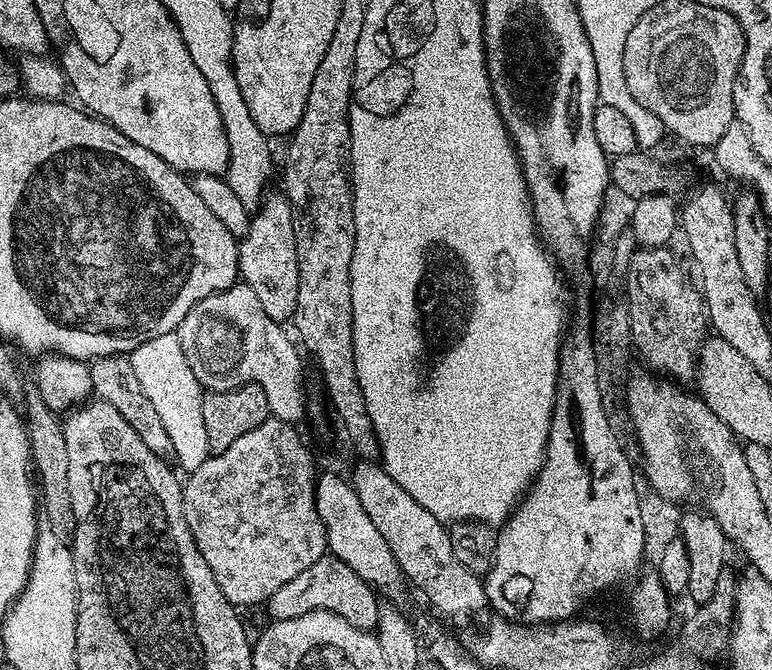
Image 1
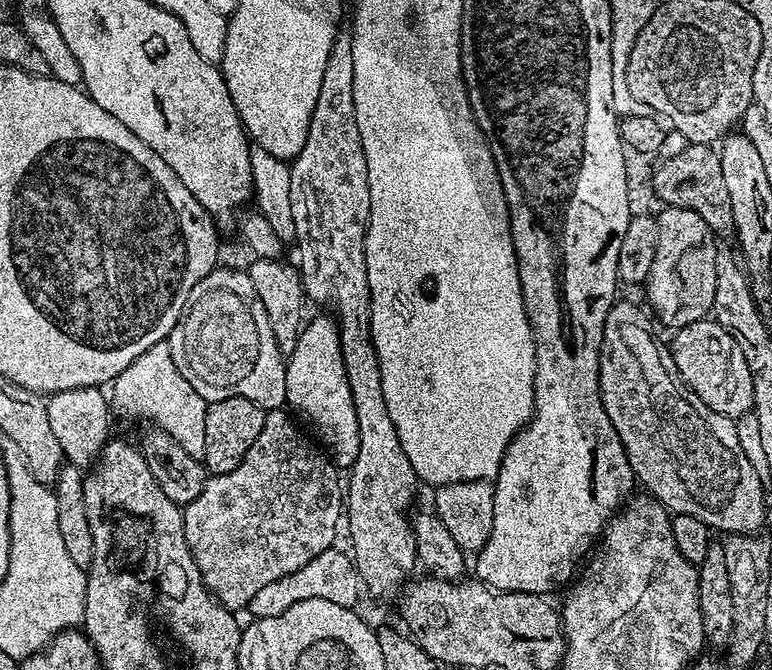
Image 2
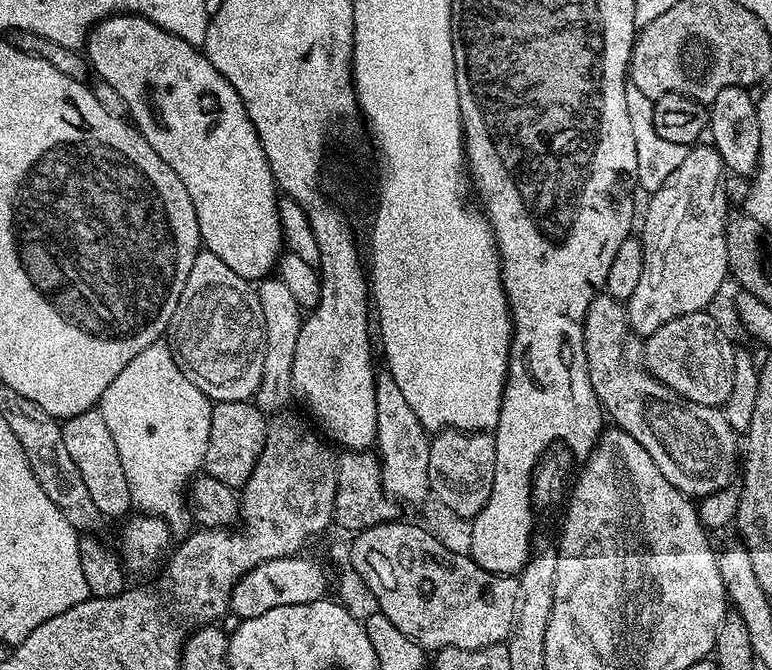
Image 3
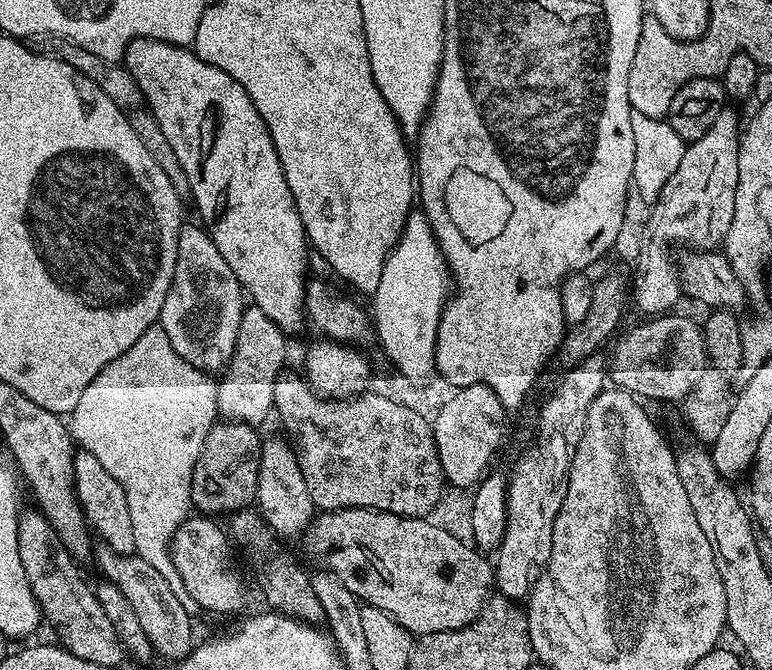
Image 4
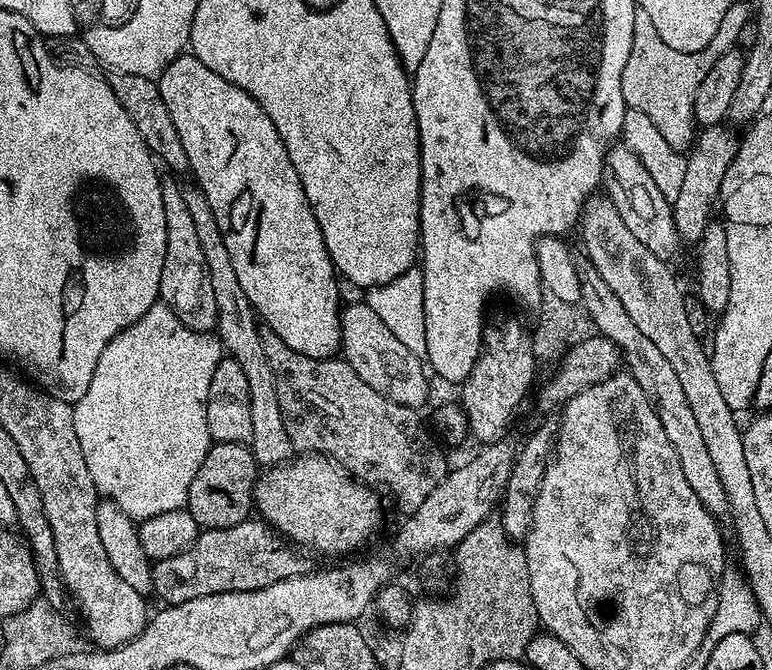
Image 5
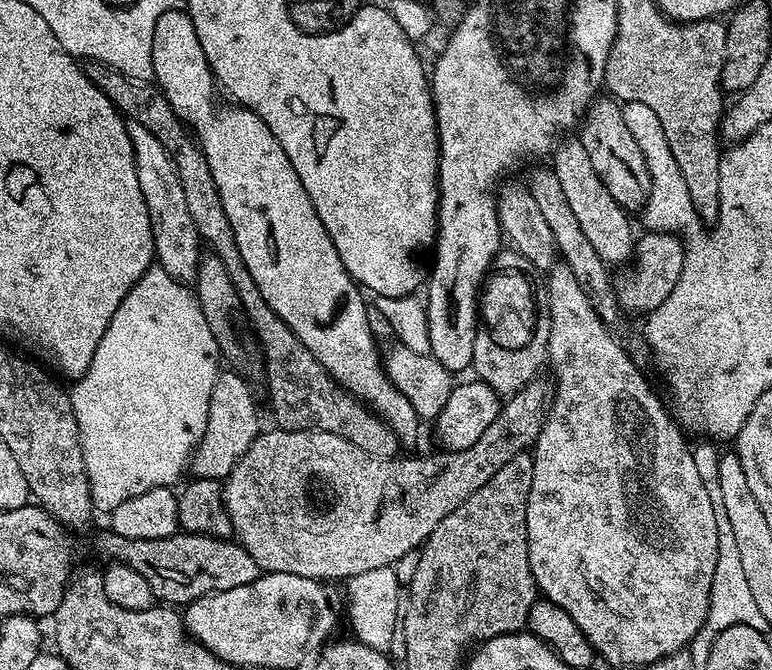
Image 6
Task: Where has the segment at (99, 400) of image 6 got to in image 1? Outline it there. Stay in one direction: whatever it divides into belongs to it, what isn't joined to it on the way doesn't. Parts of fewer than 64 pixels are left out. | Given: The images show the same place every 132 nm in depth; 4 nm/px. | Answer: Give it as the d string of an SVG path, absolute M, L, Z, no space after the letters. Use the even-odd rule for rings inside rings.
M167 332L158 338L150 338L150 342L144 342L131 352L130 359L138 382L142 382L146 398L150 398L154 410L158 410L162 418L162 426L166 426L175 459L180 459L185 473L198 470L198 466L202 466L202 462L206 462L210 455L206 425L202 422L202 402L206 392L200 387L198 378L194 378L194 370L190 370L186 354L182 354L179 335Z

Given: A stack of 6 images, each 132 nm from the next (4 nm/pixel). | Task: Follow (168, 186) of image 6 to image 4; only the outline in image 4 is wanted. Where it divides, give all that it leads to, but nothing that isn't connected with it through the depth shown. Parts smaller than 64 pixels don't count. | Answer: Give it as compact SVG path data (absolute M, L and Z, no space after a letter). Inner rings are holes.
M185 222L178 234L178 262L166 302L162 302L158 326L166 330L166 338L170 338L174 350L178 350L190 366L209 374L220 374L232 361L238 326L246 307L246 293L238 278L234 278L234 270L226 266L226 258L218 254L211 235L196 224Z

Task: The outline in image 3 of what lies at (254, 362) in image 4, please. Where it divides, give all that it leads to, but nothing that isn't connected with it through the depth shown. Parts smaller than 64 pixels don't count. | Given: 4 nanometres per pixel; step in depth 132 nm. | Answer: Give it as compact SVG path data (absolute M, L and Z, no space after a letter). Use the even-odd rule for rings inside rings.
M265 278L254 288L260 303L260 318L264 321L264 343L260 360L260 385L256 388L254 403L265 414L276 414L289 407L288 399L293 399L292 371L294 370L294 350L298 350L298 334L302 323L302 310L294 302L286 282L278 278Z

